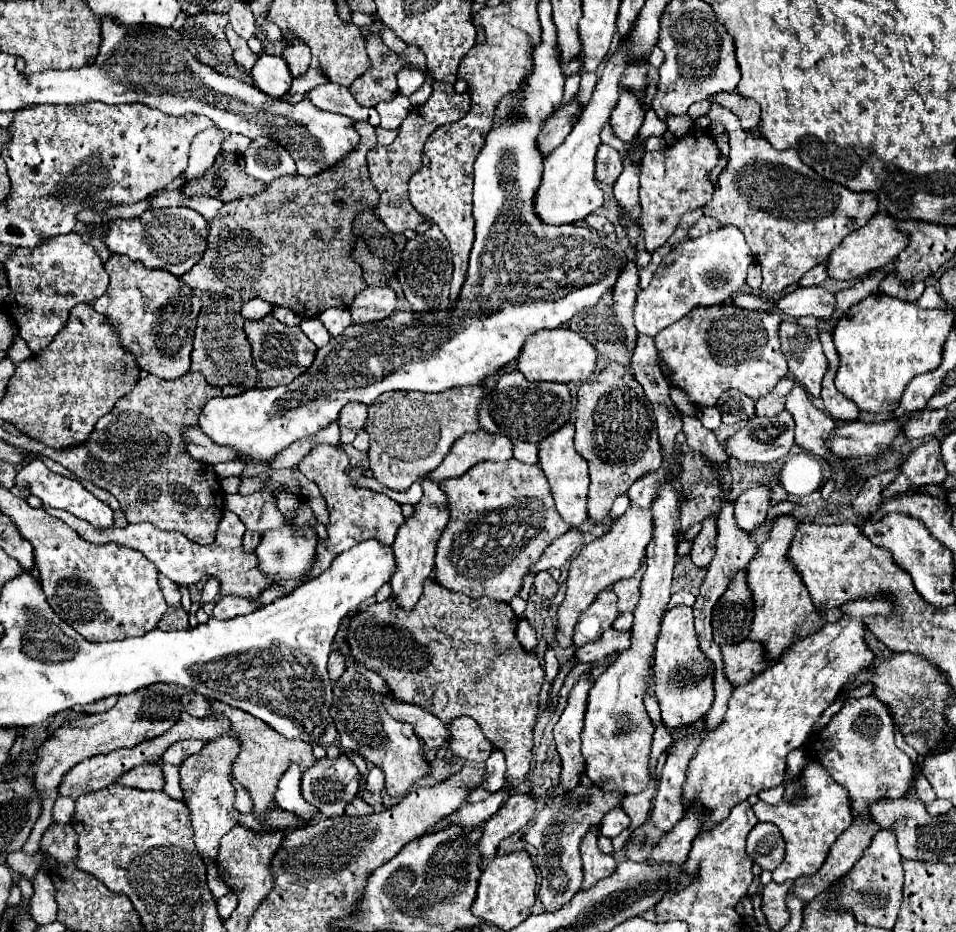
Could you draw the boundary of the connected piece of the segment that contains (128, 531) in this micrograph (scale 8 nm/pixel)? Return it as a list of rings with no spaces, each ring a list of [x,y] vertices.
[[[45,508],[45,512],[55,516],[55,518],[59,518],[59,520],[63,520],[81,538],[85,538],[89,542],[95,542],[95,544],[115,542],[115,544],[123,544],[123,546],[129,546],[133,550],[143,552],[145,558],[149,562],[153,562],[161,574],[165,574],[169,580],[173,580],[179,586],[191,586],[193,580],[201,580],[205,574],[209,574],[209,576],[215,576],[219,580],[219,584],[221,584],[219,594],[221,596],[233,594],[233,596],[249,598],[253,602],[259,600],[263,590],[273,586],[273,578],[259,570],[259,560],[257,560],[255,552],[245,552],[243,550],[245,526],[239,520],[239,516],[235,516],[233,512],[225,512],[223,514],[223,518],[219,522],[217,538],[209,546],[199,546],[199,544],[187,540],[185,536],[181,536],[177,530],[169,530],[167,532],[167,530],[159,530],[153,524],[127,524],[125,528],[119,528],[119,526],[97,528],[97,526],[91,526],[89,522],[79,520],[77,516],[71,516],[69,512],[63,512],[63,510]]]

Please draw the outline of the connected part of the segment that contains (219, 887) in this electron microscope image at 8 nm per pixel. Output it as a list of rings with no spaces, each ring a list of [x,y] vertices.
[[[207,864],[207,886],[211,888],[215,898],[221,898],[221,896],[225,896],[229,892],[225,882],[221,878],[217,878],[217,866],[215,864]]]

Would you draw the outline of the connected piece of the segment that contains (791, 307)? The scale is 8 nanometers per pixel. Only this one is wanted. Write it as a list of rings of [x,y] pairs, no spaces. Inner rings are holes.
[[[817,286],[817,288],[797,288],[791,294],[777,300],[777,308],[791,318],[815,316],[817,320],[831,318],[837,310],[835,294]]]

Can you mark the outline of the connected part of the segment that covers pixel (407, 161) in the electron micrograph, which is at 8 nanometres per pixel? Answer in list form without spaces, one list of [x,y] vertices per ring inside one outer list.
[[[435,82],[431,98],[423,106],[413,108],[409,112],[409,116],[403,120],[403,124],[399,126],[399,134],[397,134],[395,142],[389,144],[389,146],[375,146],[367,154],[371,182],[375,184],[375,188],[379,192],[379,204],[377,204],[375,212],[385,222],[385,226],[389,226],[389,230],[393,230],[395,234],[405,232],[407,228],[413,230],[413,228],[417,228],[419,224],[425,222],[425,218],[421,218],[413,210],[413,206],[409,204],[409,200],[407,200],[407,182],[413,176],[413,170],[417,166],[421,166],[423,146],[425,146],[429,134],[433,130],[437,130],[439,126],[447,124],[447,122],[461,120],[469,112],[469,106],[471,106],[469,94],[457,94],[449,84]]]

